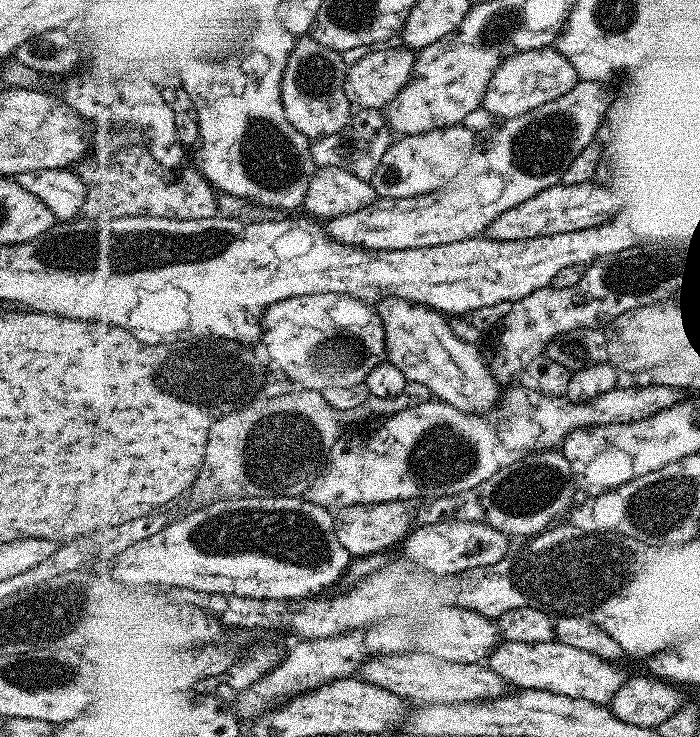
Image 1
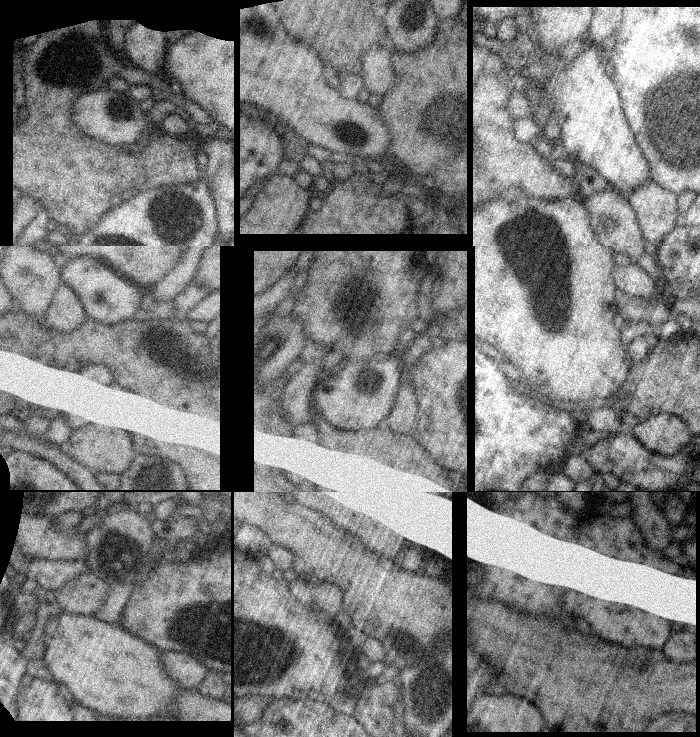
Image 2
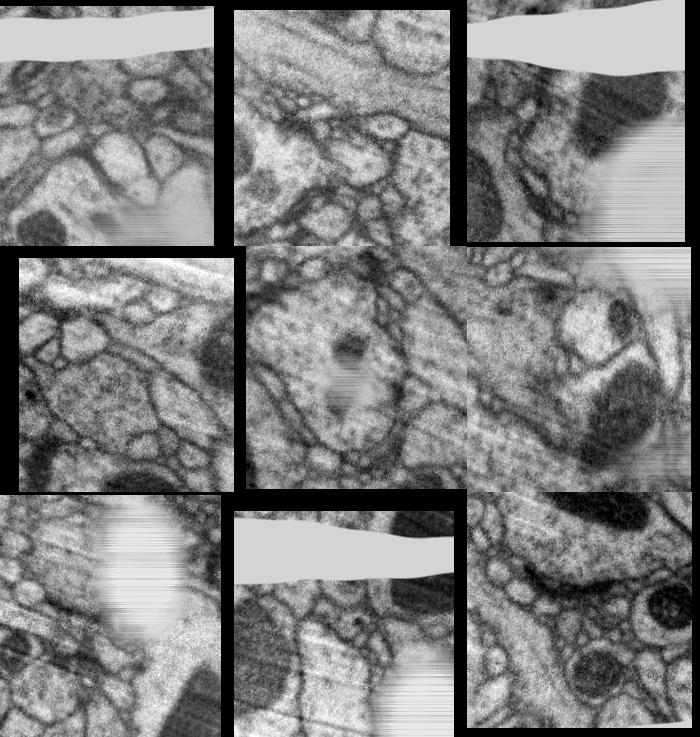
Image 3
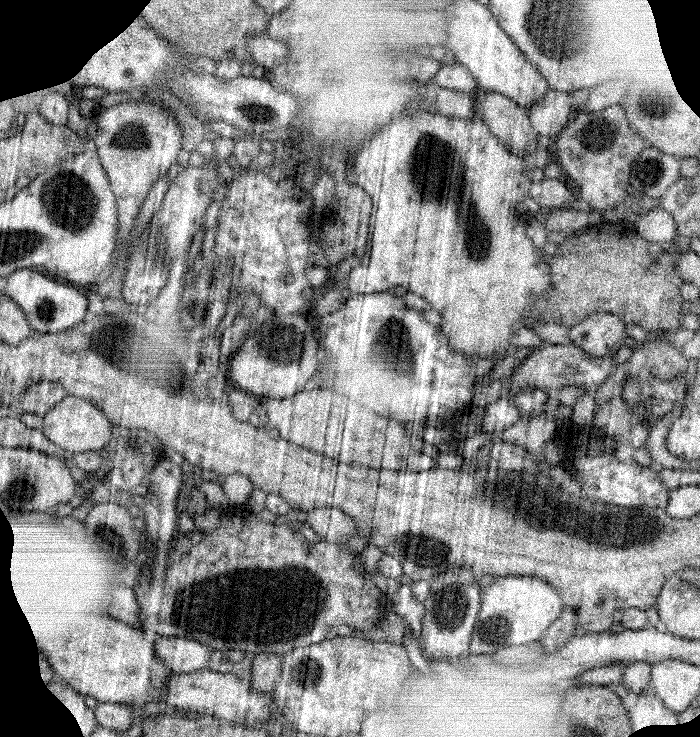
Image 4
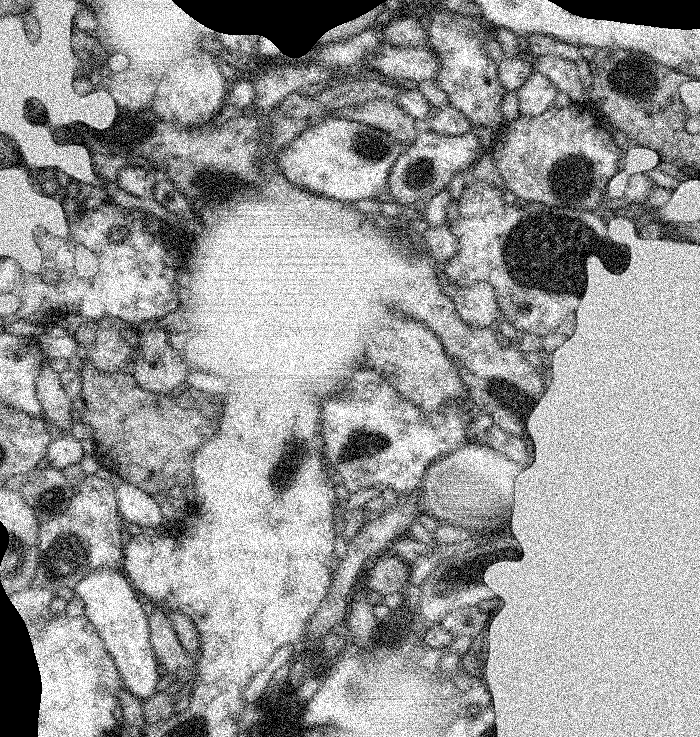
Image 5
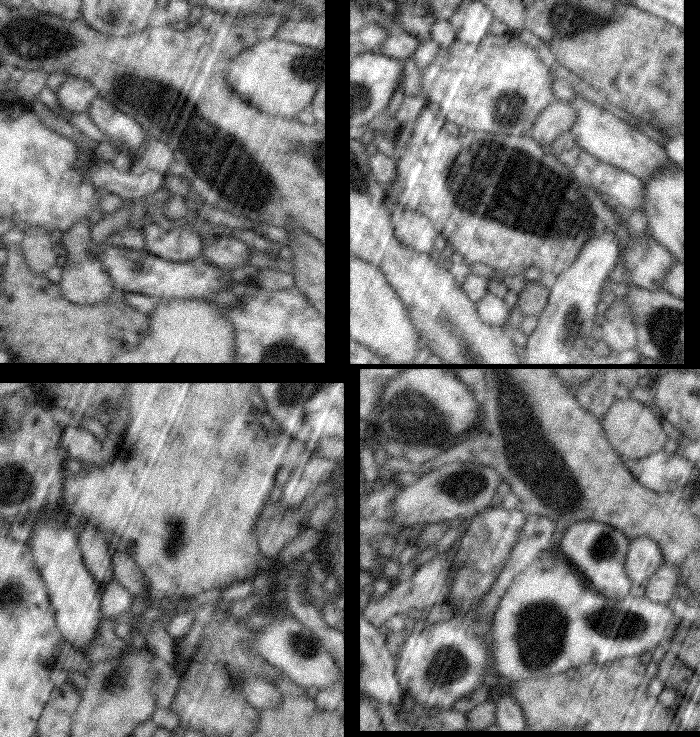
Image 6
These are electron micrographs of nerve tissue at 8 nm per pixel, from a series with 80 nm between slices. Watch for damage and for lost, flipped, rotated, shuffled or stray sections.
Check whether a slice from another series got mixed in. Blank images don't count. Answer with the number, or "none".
1

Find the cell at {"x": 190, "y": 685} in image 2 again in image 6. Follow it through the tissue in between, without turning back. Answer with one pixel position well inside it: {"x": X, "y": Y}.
{"x": 609, "y": 181}

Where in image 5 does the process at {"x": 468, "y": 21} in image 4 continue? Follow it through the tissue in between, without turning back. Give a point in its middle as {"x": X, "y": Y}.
{"x": 110, "y": 601}

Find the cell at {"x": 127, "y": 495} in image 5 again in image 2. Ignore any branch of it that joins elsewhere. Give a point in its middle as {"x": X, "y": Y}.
{"x": 637, "y": 283}

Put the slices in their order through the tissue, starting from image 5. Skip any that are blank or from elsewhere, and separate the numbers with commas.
5, 6, 4, 2, 3

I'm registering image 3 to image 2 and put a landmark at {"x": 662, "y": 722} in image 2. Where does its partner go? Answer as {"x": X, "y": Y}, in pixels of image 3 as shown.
{"x": 432, "y": 65}

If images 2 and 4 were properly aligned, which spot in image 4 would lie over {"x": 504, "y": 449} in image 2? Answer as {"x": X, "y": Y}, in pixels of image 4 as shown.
{"x": 448, "y": 387}

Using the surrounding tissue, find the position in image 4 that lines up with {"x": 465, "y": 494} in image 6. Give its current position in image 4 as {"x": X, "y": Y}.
{"x": 197, "y": 296}

